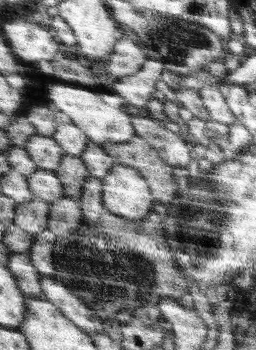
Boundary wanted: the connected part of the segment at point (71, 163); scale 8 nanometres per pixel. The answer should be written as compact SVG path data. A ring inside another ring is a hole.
M68 154L62 157L61 165L54 169L54 173L62 182L62 186L64 186L64 195L75 200L80 199L82 185L91 176L82 158Z

